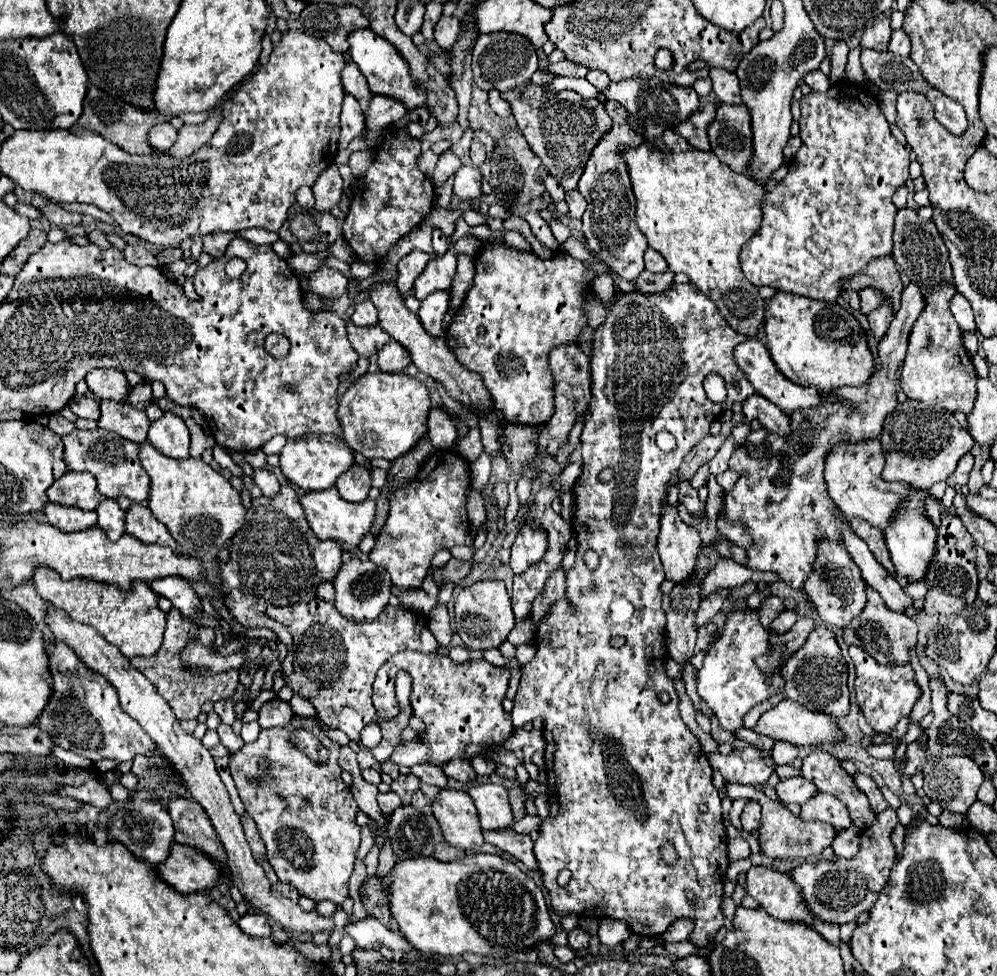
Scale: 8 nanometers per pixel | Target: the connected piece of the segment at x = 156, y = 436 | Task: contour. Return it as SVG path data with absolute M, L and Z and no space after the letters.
M165 412L159 420L151 422L147 442L169 458L189 456L189 430L185 422L173 412Z

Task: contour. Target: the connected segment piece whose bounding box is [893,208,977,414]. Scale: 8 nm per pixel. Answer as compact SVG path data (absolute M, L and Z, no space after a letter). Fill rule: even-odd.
M901 208L895 218L893 240L895 262L911 282L919 284L925 300L925 308L909 336L909 348L899 380L901 390L907 394L909 400L941 406L949 412L969 414L977 396L977 372L963 346L963 332L949 310L949 302L957 292L955 282L951 280L949 254L941 240L941 234L931 220L923 222L917 216L917 210Z

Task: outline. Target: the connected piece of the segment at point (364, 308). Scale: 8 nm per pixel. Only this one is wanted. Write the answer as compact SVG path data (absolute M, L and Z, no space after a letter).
M365 300L365 302L355 304L355 312L351 316L351 322L357 326L377 326L379 316L377 316L377 308L373 306L373 302Z

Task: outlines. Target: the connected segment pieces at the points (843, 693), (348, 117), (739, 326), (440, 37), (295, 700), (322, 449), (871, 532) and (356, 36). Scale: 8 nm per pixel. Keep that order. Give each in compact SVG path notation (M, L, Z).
M819 624L819 626L809 634L807 642L805 642L789 660L791 660L791 664L787 664L787 666L783 668L783 672L785 672L785 676L783 676L783 678L785 678L785 688L783 688L783 692L779 692L775 698L767 700L765 704L761 704L761 706L755 708L755 710L765 712L765 710L773 708L777 702L781 702L781 700L785 700L785 698L791 698L791 700L803 704L803 706L809 708L809 710L817 710L817 712L823 712L823 714L829 714L829 716L837 716L837 718L839 718L839 716L847 716L847 714L849 714L847 664L845 664L845 660L843 660L843 656L841 656L841 648L839 648L839 644L837 644L835 634L833 634L827 626Z
M345 96L343 112L341 112L341 138L339 148L347 148L347 144L365 132L365 114L361 112L359 102L353 96Z
M665 130L655 140L641 144L639 148L629 148L625 152L625 160L631 174L633 194L637 198L637 226L647 236L649 246L657 250L669 264L671 272L683 272L689 276L691 284L695 284L703 294L707 294L727 324L747 338L757 334L759 324L765 314L765 300L759 296L759 288L755 288L741 270L739 252L747 240L759 230L763 220L763 196L765 188L749 178L747 174L731 172L713 152L703 152L691 148L683 140L683 136L673 130Z
M441 16L441 20L435 26L435 42L441 46L441 50L449 50L461 34L461 20L455 16Z
M293 696L289 704L291 704L291 708L293 708L293 712L295 712L297 716L307 716L307 718L313 718L313 716L315 716L315 708L311 708L309 700L305 700L305 698Z
M303 436L303 438L287 440L279 456L281 456L279 466L287 476L287 480L301 486L305 492L331 488L337 482L337 478L343 472L347 472L351 464L355 464L353 450L343 442L343 438L335 438L335 436Z
M853 518L853 520L851 520L851 528L853 528L853 532L855 532L859 538L863 538L863 540L867 542L867 546L871 548L873 556L877 558L877 562L879 562L887 572L891 572L891 576L895 576L895 566L891 564L891 556L889 556L889 552L887 552L887 544L885 544L885 540L883 540L883 532L881 532L879 528L875 528L875 526L863 522L861 518Z
M369 28L363 30L355 30L351 32L351 36L347 36L349 42L349 54L351 60L359 66L361 74L367 78L367 84L371 88L373 94L383 94L383 96L391 96L401 100L407 108L417 108L423 104L425 96L423 92L417 90L417 86L413 84L411 76L409 76L409 68L407 62L403 62L401 54L395 50L393 44L389 44L387 40L379 38L375 32L371 32Z

